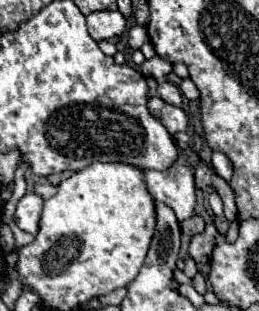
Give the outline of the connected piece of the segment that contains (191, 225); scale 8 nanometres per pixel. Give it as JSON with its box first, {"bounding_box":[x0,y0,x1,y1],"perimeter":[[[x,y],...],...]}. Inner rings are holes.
{"bounding_box":[181,217,205,243],"perimeter":[[[191,217],[191,219],[187,219],[187,221],[183,221],[181,223],[181,235],[183,235],[183,243],[189,243],[189,239],[193,237],[193,235],[197,235],[197,233],[201,233],[205,229],[205,223],[203,223],[203,219],[201,217]]]}

